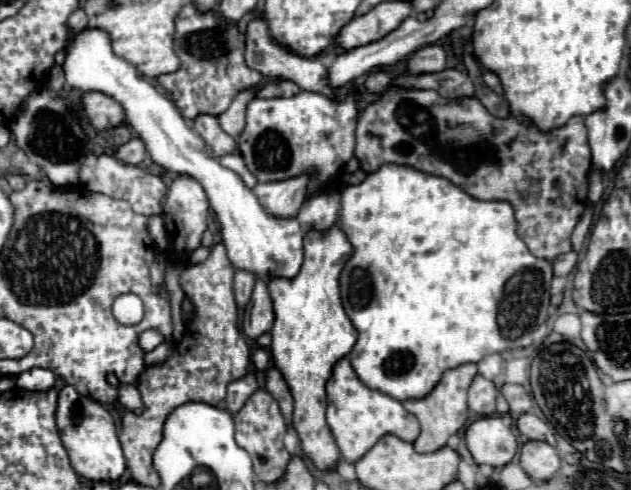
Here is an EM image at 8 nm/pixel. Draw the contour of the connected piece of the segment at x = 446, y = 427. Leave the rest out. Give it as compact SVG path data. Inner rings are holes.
M465 363L463 367L457 367L455 371L447 371L443 375L443 379L435 385L435 391L431 391L431 395L427 395L423 399L413 399L413 401L403 403L403 407L409 413L413 413L421 423L421 435L413 443L415 451L419 451L419 453L437 451L447 443L447 439L451 435L455 435L459 429L465 427L465 423L469 419L467 387L471 385L475 375L477 375L477 365L475 363Z

